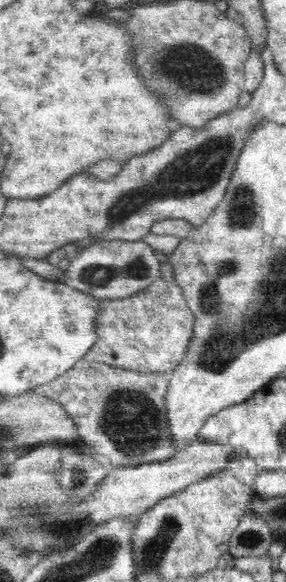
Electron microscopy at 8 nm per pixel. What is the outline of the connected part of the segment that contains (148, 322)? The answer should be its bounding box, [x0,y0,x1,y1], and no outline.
[84,279,195,375]

